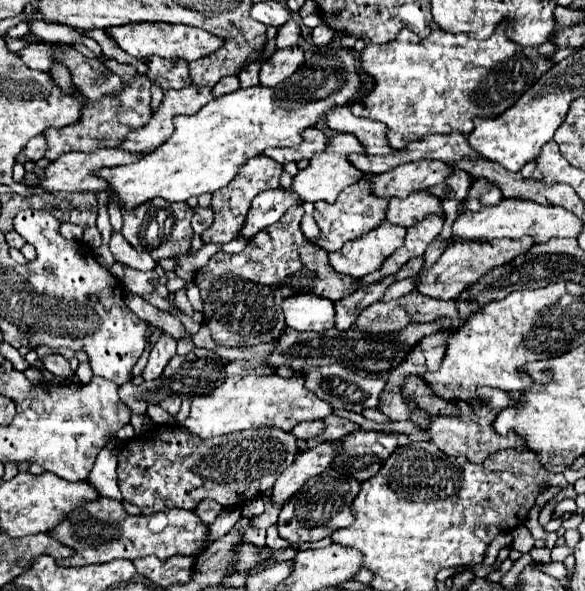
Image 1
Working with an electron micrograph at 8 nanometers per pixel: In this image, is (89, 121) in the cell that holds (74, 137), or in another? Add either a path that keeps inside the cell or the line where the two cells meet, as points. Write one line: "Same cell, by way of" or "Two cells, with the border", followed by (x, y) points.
Same cell, by way of (73, 136)

